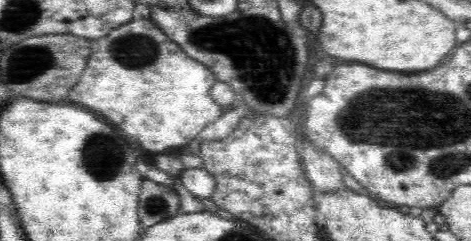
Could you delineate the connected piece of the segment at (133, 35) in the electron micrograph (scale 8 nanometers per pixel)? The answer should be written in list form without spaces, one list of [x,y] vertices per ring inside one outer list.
[[[132,18],[111,33],[89,40],[89,43],[92,52],[87,67],[73,91],[69,91],[69,101],[101,113],[107,121],[125,131],[125,135],[139,139],[143,149],[159,154],[170,147],[185,145],[225,112],[210,94],[218,80],[215,74],[197,58],[187,54],[150,18]]]

